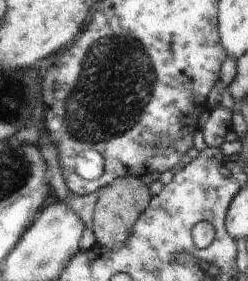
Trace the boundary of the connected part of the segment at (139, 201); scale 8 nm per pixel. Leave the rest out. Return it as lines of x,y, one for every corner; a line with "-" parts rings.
120,177
114,183
102,187
93,214
92,231
97,244
107,251
122,251
128,245
130,237
134,235
133,229
138,219
148,211
153,199
154,195
150,192
149,185
139,177

